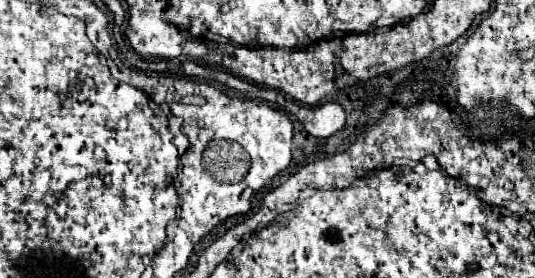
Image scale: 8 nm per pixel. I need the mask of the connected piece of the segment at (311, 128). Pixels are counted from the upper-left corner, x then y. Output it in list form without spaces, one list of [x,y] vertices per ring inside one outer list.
[[[326,102],[316,108],[298,108],[298,110],[300,110],[298,120],[306,128],[306,132],[316,138],[332,136],[346,122],[344,108],[338,102]]]

